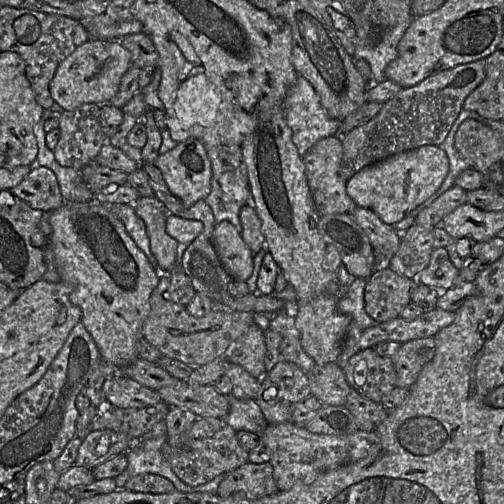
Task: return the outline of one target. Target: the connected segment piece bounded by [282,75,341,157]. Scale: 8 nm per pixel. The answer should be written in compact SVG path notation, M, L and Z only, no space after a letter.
M300 75L287 91L282 107L301 157L320 139L338 133L341 121L328 115L313 86Z

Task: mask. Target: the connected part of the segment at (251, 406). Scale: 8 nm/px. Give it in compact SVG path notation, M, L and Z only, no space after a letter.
M227 396L230 402L228 414L221 418L236 432L246 430L260 437L268 425L255 399L240 400Z

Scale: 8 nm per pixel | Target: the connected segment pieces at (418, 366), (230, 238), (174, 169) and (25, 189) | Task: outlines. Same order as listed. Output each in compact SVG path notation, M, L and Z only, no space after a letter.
M434 337L418 338L401 344L391 357L396 371L395 386L409 389L422 368L432 360L435 351Z
M228 221L214 226L212 243L231 279L246 281L253 272L253 254L239 232Z
M195 138L179 142L173 149L159 154L154 164L160 170L169 189L184 205L192 207L196 202L205 200L211 191L212 166L203 143Z
M32 166L29 174L10 191L12 194L26 201L31 208L43 212L52 212L64 204L64 199L55 173L51 169L43 166Z

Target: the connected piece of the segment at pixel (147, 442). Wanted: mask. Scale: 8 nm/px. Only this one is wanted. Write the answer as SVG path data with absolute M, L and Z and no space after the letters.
M163 420L158 422L150 432L135 443L131 442L131 448L126 452L127 467L119 476L114 478L117 488L123 488L131 477L153 473L170 480L177 491L216 494L219 484L226 475L218 475L211 481L197 486L184 483L175 475L171 465L163 455L166 433L167 427Z

